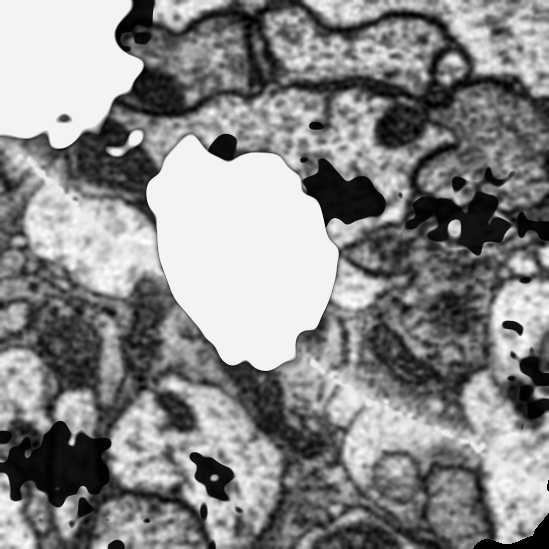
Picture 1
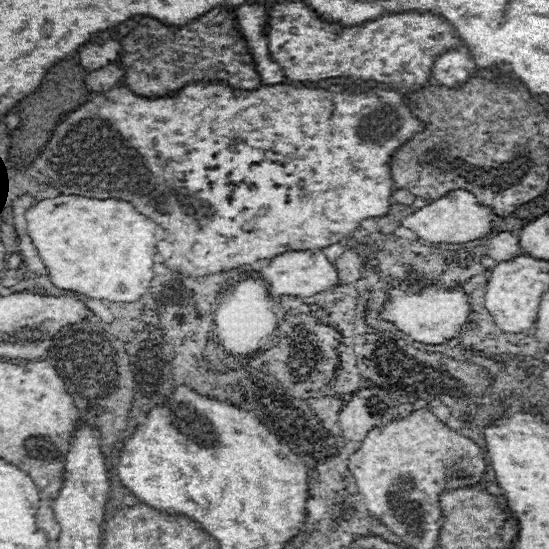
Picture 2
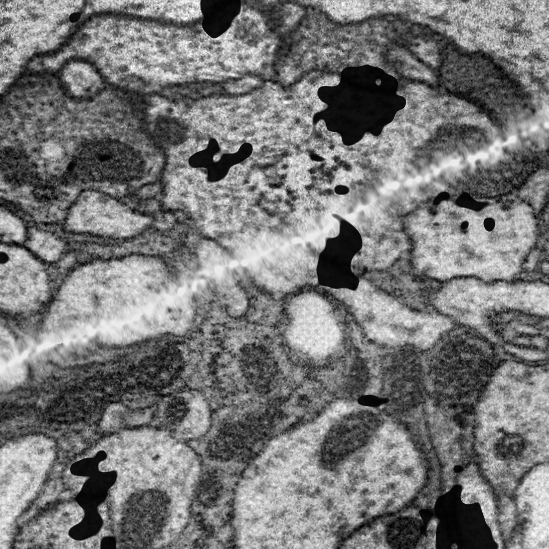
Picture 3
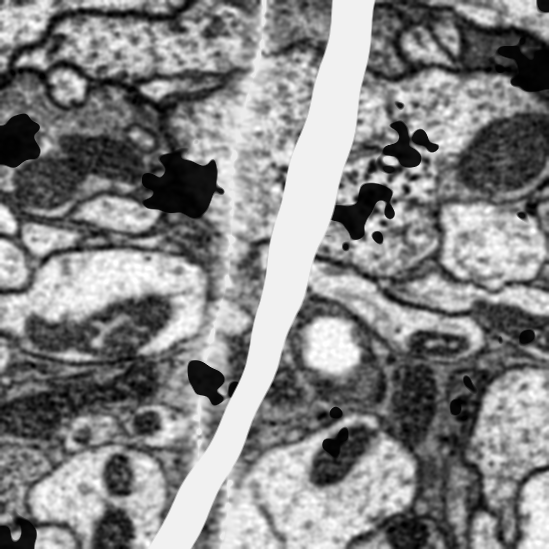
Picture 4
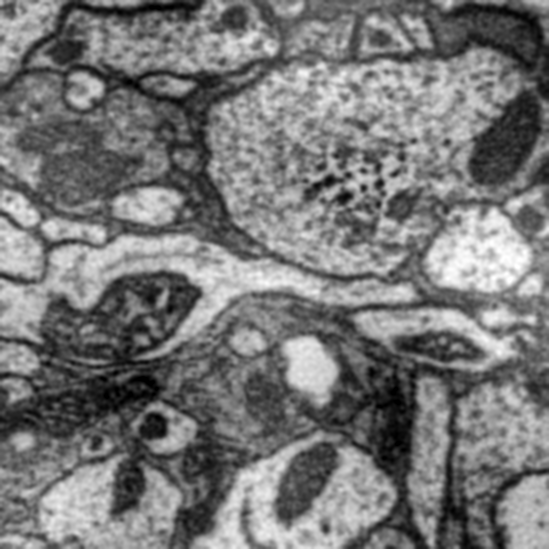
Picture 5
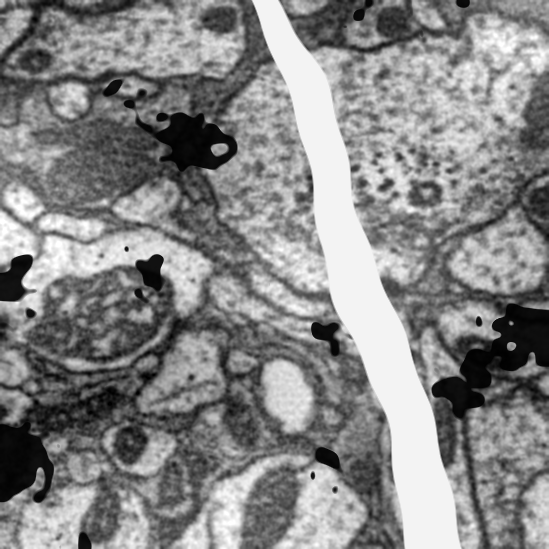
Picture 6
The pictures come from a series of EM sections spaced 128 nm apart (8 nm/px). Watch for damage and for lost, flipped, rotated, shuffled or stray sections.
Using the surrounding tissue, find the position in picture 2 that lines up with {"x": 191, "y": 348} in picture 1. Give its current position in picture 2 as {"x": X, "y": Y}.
{"x": 198, "y": 353}

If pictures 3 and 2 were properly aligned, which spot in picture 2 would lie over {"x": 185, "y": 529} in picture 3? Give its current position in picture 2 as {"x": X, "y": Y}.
{"x": 372, "y": 533}

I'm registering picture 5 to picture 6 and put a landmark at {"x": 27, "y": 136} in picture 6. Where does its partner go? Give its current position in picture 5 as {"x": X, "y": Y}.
{"x": 34, "y": 134}

